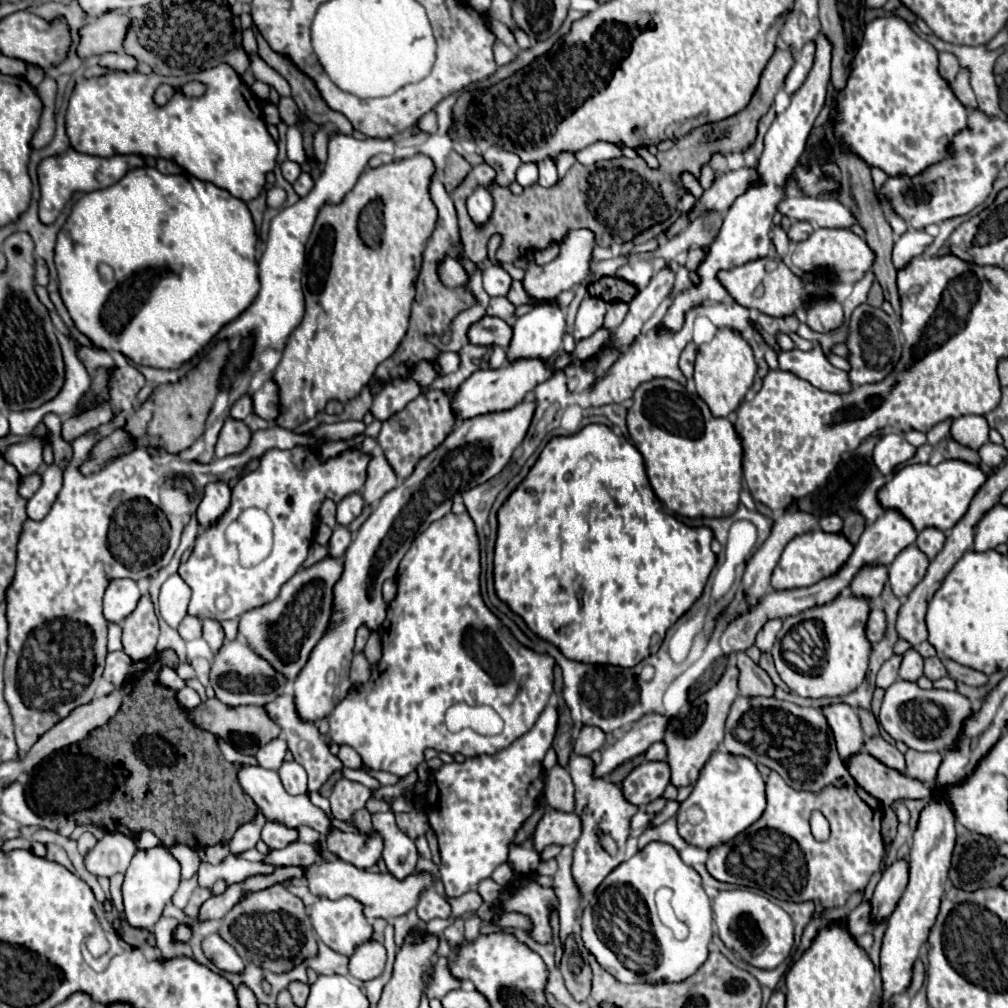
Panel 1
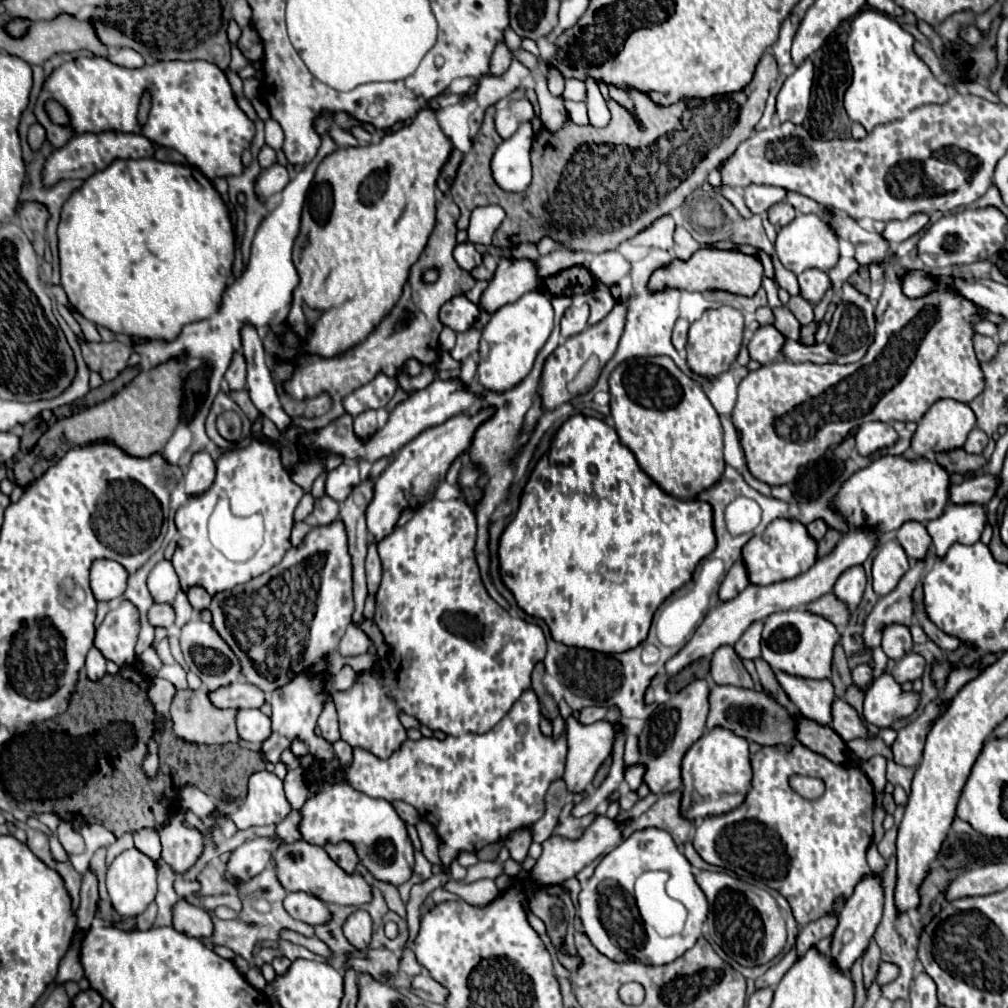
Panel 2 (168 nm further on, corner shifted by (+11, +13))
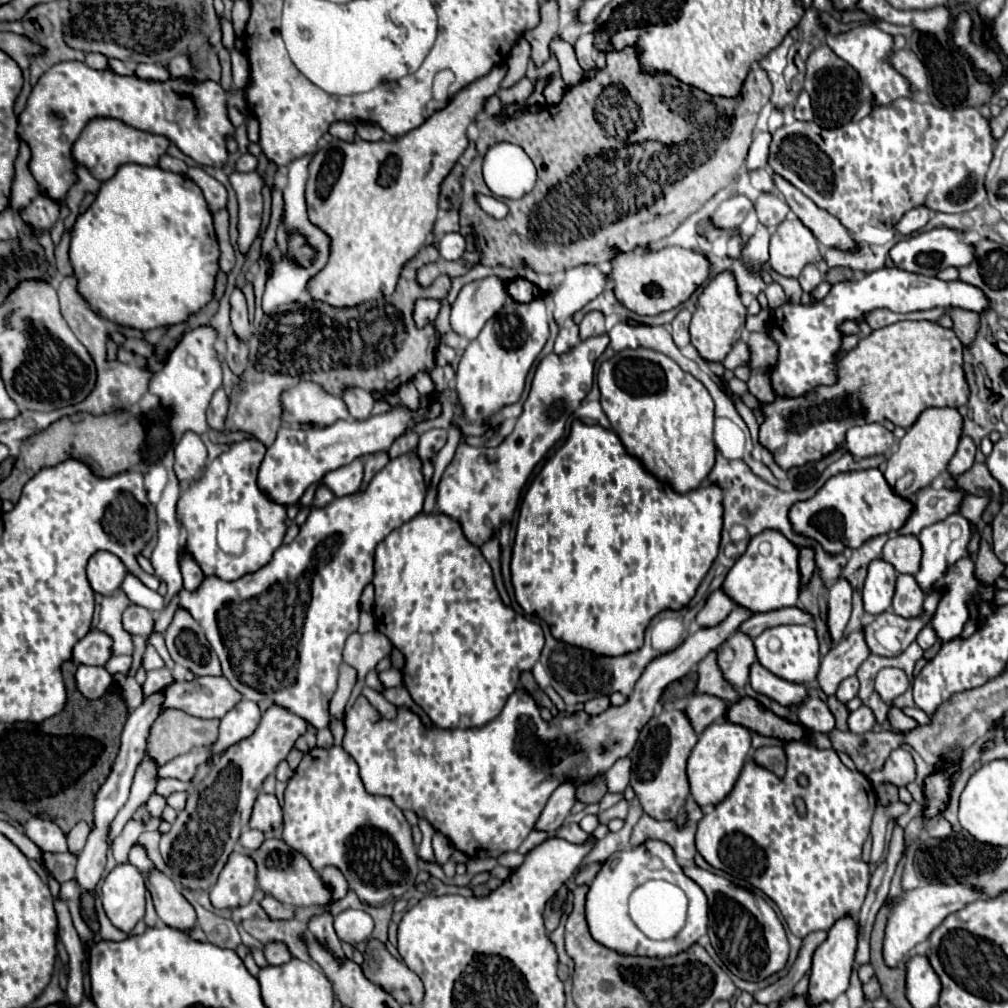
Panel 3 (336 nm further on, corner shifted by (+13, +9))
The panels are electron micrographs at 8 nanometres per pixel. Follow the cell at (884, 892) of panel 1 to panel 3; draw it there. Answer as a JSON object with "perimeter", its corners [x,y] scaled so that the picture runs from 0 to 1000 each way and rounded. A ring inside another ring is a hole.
{"perimeter":[[[844,908],[834,910],[824,920],[820,932],[811,939],[811,943],[807,947],[805,973],[803,973],[803,983],[801,983],[801,989],[805,995],[828,993],[830,987],[840,983],[844,961],[846,961],[846,951],[848,951],[848,943],[850,943],[850,934],[852,934],[852,918]]]}

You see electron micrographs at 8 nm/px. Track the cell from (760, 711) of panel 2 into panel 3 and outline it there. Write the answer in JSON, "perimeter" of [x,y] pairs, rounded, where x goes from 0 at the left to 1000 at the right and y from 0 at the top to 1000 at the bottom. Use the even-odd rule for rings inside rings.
{"perimeter":[[[691,689],[684,695],[684,699],[680,701],[682,711],[686,713],[686,719],[689,721],[689,727],[695,729],[699,721],[703,721],[705,717],[717,715],[721,711],[721,701],[723,697],[709,691],[709,689]]]}

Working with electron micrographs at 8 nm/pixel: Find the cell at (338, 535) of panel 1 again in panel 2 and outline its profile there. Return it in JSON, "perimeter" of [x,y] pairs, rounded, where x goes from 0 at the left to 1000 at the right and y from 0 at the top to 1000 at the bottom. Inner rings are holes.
{"perimeter":[[[320,491],[316,495],[313,495],[313,505],[311,505],[311,513],[314,515],[314,519],[324,521],[328,517],[332,517],[336,511],[336,501],[332,495],[328,495],[326,491]]]}

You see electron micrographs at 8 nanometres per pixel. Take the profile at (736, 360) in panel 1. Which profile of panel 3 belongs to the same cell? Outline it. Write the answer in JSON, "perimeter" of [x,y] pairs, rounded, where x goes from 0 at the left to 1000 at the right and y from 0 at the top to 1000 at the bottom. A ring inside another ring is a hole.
{"perimeter":[[[723,269],[713,271],[709,277],[703,279],[703,283],[693,293],[693,303],[691,303],[691,309],[688,311],[686,326],[684,326],[686,342],[699,358],[717,358],[725,348],[725,344],[735,336],[739,314],[741,314],[741,309],[733,297],[729,277],[725,277]]]}

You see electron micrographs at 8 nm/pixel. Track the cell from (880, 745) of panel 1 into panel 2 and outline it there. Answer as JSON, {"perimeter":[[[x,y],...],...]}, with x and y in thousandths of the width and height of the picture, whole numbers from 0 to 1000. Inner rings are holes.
{"perimeter":[[[828,693],[826,695],[826,701],[824,701],[824,709],[826,709],[826,715],[824,715],[824,723],[836,733],[836,735],[844,735],[844,733],[850,733],[850,731],[860,731],[860,723],[858,719],[854,717],[852,709],[848,707],[848,703],[844,699],[840,699],[836,693]]]}

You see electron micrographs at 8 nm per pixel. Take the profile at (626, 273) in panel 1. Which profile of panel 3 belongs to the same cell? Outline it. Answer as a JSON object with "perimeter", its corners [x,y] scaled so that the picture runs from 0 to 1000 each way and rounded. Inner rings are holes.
{"perimeter":[[[574,263],[563,269],[561,279],[547,287],[547,297],[551,301],[549,314],[555,322],[580,301],[590,297],[598,287],[602,287],[604,275],[592,263]]]}

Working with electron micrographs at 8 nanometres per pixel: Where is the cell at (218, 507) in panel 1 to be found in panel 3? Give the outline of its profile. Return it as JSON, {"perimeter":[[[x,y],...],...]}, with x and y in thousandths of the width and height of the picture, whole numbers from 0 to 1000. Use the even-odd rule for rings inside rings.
{"perimeter":[[[184,430],[174,445],[174,469],[178,477],[195,475],[205,459],[205,445],[197,432]]]}

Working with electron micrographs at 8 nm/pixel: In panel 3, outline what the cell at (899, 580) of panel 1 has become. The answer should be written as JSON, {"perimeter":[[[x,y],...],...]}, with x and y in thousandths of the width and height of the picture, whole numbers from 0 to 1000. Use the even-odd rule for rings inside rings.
{"perimeter":[[[868,555],[862,559],[862,566],[856,582],[856,600],[860,608],[872,610],[884,602],[888,576],[890,576],[890,566],[884,559],[876,555]]]}

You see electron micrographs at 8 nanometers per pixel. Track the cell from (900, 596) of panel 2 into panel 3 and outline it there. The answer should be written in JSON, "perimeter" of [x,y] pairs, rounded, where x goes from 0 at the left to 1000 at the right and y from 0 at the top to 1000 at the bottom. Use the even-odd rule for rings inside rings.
{"perimeter":[[[856,624],[846,626],[842,632],[834,634],[814,656],[813,680],[820,689],[828,689],[832,678],[850,668],[854,658],[864,650]]]}

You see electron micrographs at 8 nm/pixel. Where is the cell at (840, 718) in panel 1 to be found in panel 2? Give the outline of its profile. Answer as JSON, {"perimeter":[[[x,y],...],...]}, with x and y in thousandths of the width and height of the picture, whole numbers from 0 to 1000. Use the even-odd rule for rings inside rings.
{"perimeter":[[[769,666],[773,680],[781,688],[781,691],[793,701],[793,707],[801,713],[807,713],[814,719],[824,717],[824,697],[826,697],[826,680],[824,676],[809,676],[795,674],[789,670],[779,670],[777,666]]]}

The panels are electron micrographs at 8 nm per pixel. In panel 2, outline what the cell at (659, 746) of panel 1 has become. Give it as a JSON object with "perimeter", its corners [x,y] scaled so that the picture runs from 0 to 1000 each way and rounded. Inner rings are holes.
{"perimeter":[[[622,729],[618,755],[620,755],[620,761],[626,761],[626,759],[632,759],[632,757],[634,757],[634,741],[632,741],[632,731],[628,731],[628,729]]]}

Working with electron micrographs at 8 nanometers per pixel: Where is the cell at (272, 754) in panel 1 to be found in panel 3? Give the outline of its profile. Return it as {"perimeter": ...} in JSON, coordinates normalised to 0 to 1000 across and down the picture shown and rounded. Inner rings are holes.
{"perimeter":[[[241,693],[237,695],[221,713],[217,721],[217,733],[209,739],[213,747],[221,745],[223,741],[229,741],[245,731],[249,731],[259,715],[259,705],[255,697]]]}

